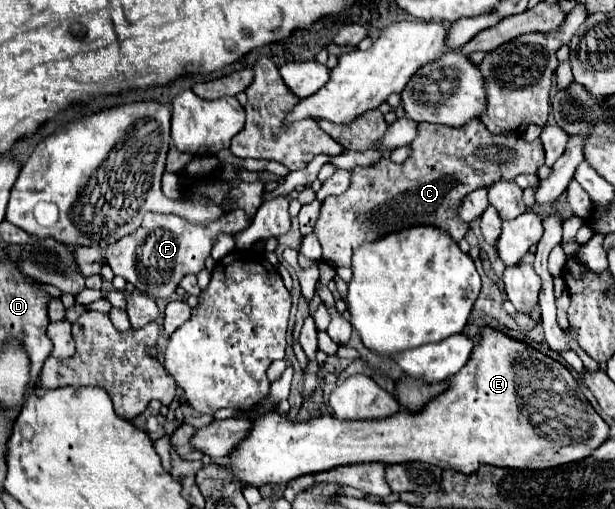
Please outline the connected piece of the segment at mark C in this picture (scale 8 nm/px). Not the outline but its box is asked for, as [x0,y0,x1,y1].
[313,119,543,267]

